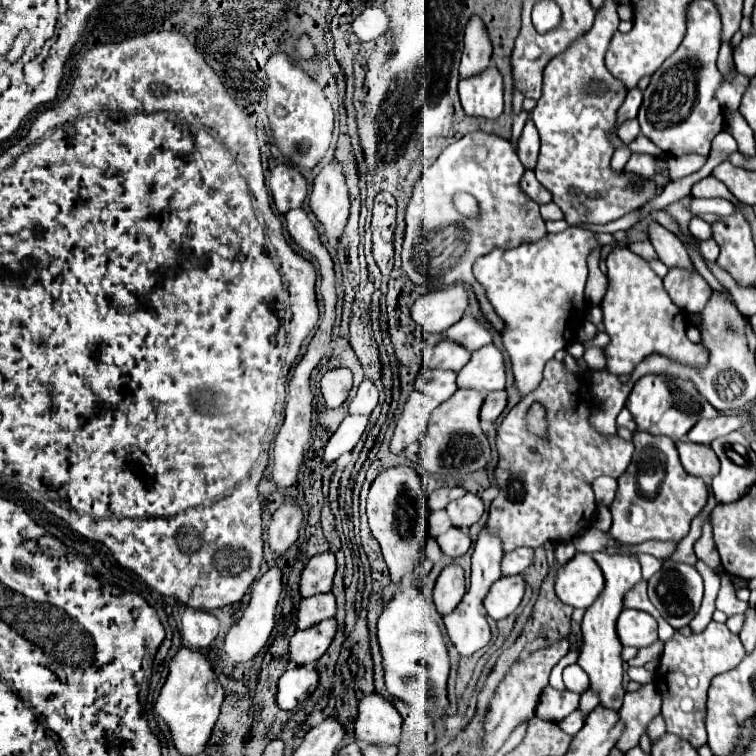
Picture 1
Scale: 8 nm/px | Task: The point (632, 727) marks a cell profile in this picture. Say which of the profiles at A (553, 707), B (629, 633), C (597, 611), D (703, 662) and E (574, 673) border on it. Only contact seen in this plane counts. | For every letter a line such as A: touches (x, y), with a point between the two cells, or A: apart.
A: apart
B: apart
C: touches (622, 702)
D: touches (660, 696)
E: apart

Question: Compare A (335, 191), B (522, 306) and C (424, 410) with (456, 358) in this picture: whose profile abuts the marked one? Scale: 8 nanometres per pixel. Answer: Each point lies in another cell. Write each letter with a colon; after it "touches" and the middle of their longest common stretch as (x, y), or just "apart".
A: apart
B: apart
C: apart

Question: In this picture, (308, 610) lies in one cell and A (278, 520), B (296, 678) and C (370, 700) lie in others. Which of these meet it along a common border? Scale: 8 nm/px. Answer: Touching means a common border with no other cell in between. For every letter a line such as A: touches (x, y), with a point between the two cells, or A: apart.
A: apart
B: apart
C: apart

